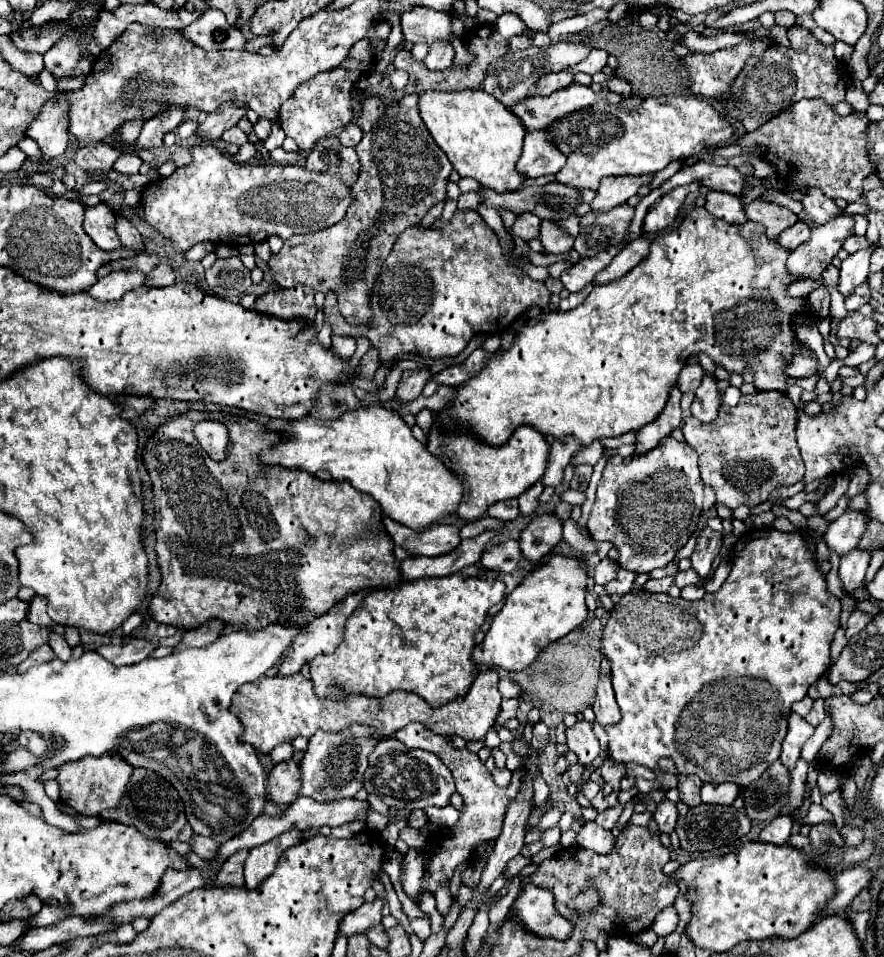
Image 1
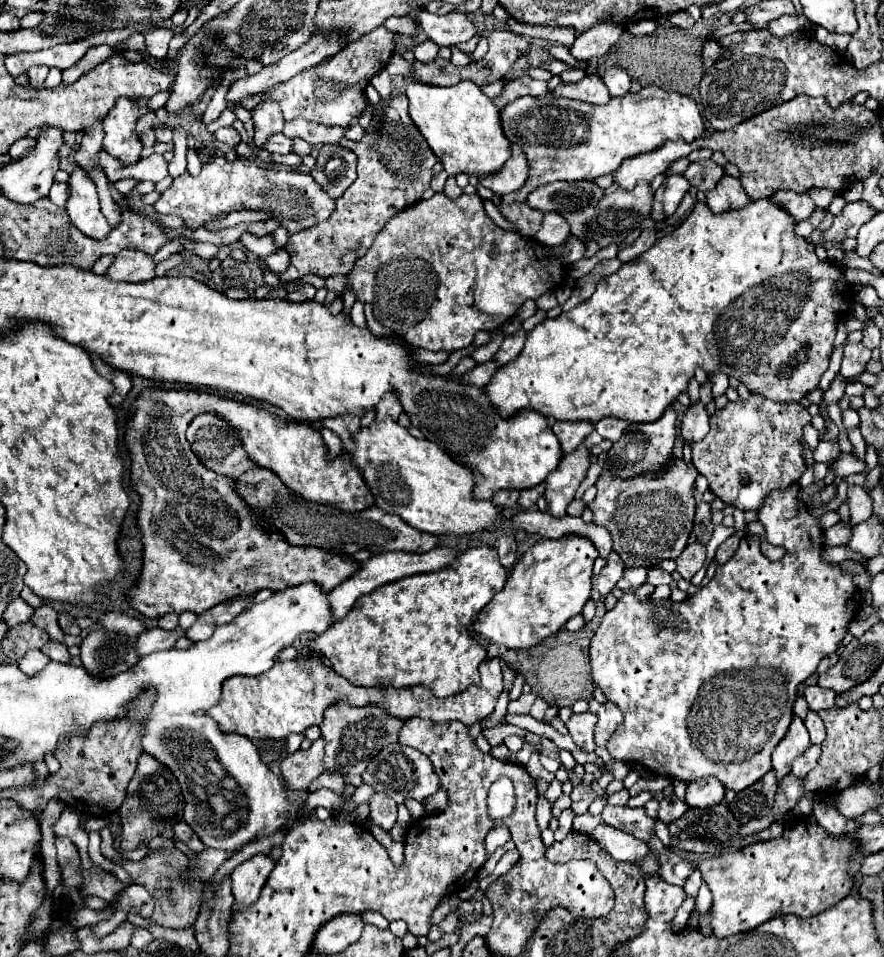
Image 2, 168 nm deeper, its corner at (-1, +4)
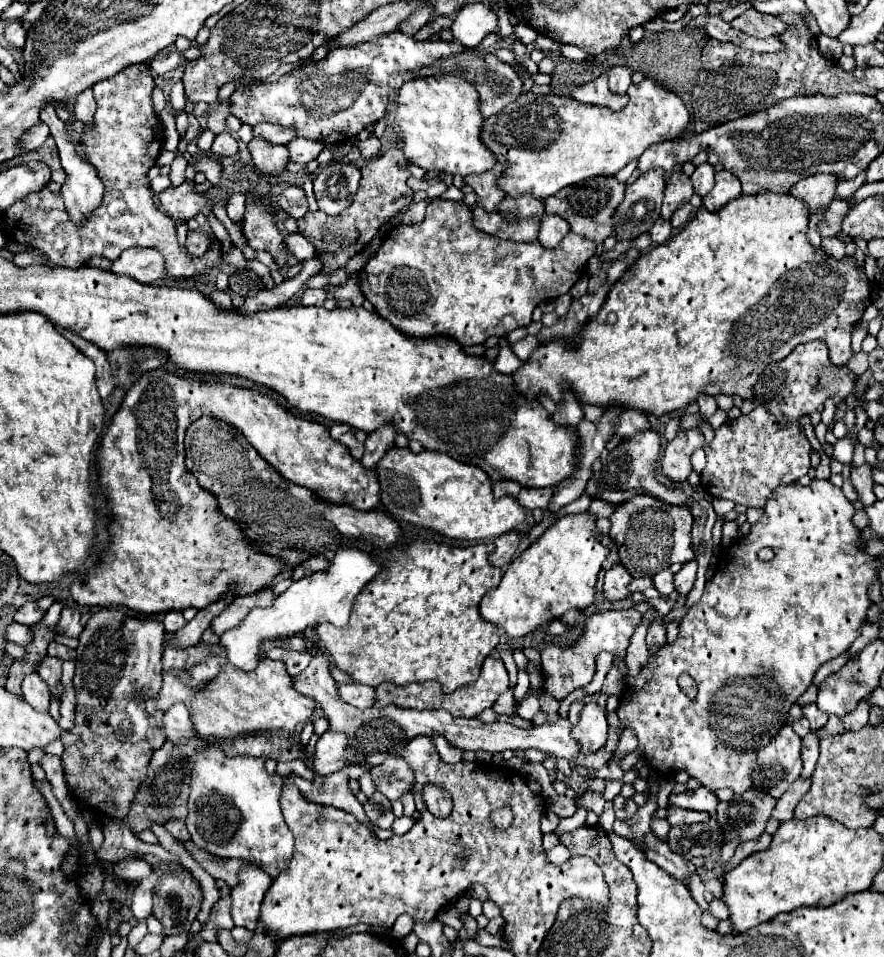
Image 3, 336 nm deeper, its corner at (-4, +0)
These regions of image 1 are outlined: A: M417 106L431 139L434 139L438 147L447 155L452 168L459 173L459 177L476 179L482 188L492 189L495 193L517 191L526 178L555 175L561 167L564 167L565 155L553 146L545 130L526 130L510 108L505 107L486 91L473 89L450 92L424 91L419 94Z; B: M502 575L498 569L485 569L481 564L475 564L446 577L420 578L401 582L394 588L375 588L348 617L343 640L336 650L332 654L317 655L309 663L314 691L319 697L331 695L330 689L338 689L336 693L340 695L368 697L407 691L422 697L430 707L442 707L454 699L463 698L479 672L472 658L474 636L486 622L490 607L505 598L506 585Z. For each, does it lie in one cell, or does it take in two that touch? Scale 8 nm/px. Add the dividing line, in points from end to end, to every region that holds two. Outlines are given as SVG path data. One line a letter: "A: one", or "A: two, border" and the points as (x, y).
A: two, border (527, 130), (522, 139), (521, 153), (515, 163), (515, 168), (525, 178)
B: one

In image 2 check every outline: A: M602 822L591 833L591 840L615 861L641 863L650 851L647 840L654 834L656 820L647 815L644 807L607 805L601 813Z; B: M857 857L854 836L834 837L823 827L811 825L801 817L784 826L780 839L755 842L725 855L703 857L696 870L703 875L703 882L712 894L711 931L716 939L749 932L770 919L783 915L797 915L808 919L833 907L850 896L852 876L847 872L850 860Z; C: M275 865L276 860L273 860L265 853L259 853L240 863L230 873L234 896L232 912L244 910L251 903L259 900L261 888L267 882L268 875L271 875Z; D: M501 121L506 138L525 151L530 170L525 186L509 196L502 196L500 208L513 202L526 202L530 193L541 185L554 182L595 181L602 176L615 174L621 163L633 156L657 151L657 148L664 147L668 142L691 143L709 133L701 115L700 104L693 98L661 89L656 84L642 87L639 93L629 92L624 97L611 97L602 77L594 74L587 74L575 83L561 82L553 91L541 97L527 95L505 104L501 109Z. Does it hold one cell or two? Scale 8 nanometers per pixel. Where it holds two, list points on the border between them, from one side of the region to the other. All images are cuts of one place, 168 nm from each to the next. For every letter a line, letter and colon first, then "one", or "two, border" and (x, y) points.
A: two, border (603, 823), (605, 822), (620, 830), (629, 831), (635, 837), (645, 842)
B: one
C: one
D: two, border (550, 93), (593, 104), (602, 104), (612, 97)

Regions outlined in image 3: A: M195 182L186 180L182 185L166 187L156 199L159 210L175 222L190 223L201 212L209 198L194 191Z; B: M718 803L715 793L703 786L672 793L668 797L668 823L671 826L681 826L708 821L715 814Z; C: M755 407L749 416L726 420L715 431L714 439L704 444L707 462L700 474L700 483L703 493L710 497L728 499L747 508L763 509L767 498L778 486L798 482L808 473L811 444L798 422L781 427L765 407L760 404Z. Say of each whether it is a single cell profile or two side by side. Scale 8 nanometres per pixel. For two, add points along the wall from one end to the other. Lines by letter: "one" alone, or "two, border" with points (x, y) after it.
A: one
B: two, border (668, 806), (680, 806), (691, 810), (704, 811), (711, 815)
C: one

